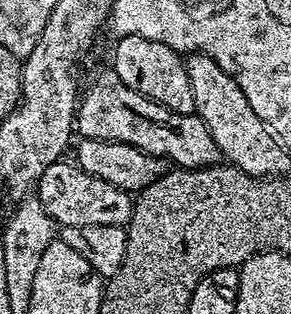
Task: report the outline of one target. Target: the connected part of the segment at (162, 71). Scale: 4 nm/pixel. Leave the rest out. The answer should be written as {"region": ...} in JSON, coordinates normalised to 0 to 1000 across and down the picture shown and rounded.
{"region":[[[433,111],[395,134],[381,217],[474,303],[598,354],[612,366],[670,360],[667,290],[653,290],[653,239],[636,185],[601,169],[570,137],[529,137],[529,124],[488,124],[488,111]]]}

